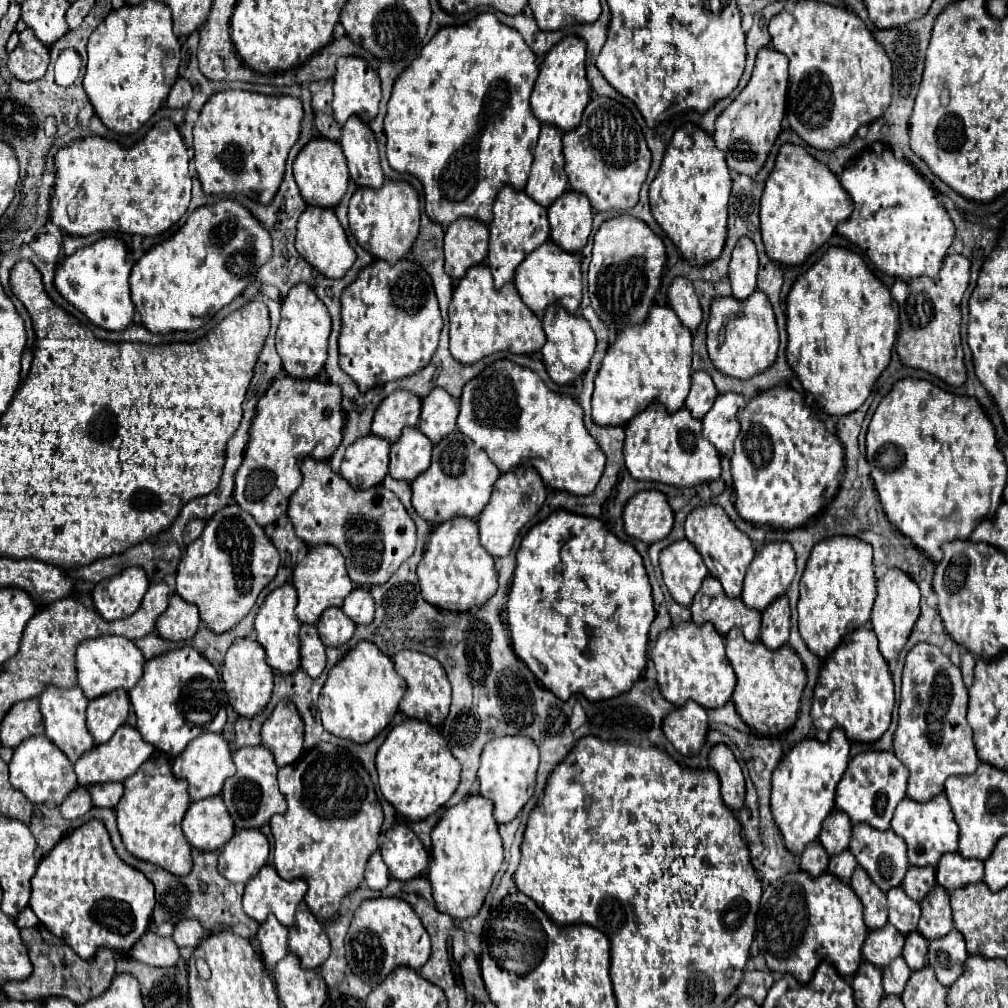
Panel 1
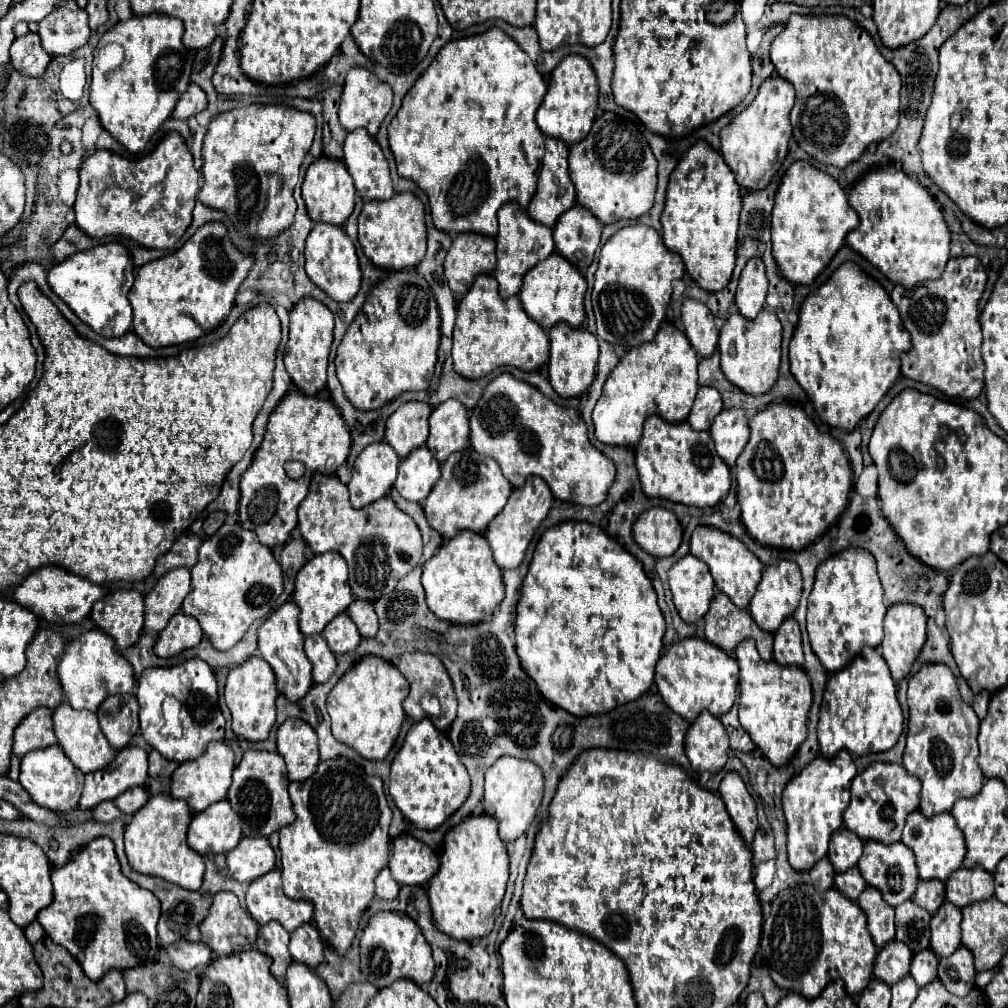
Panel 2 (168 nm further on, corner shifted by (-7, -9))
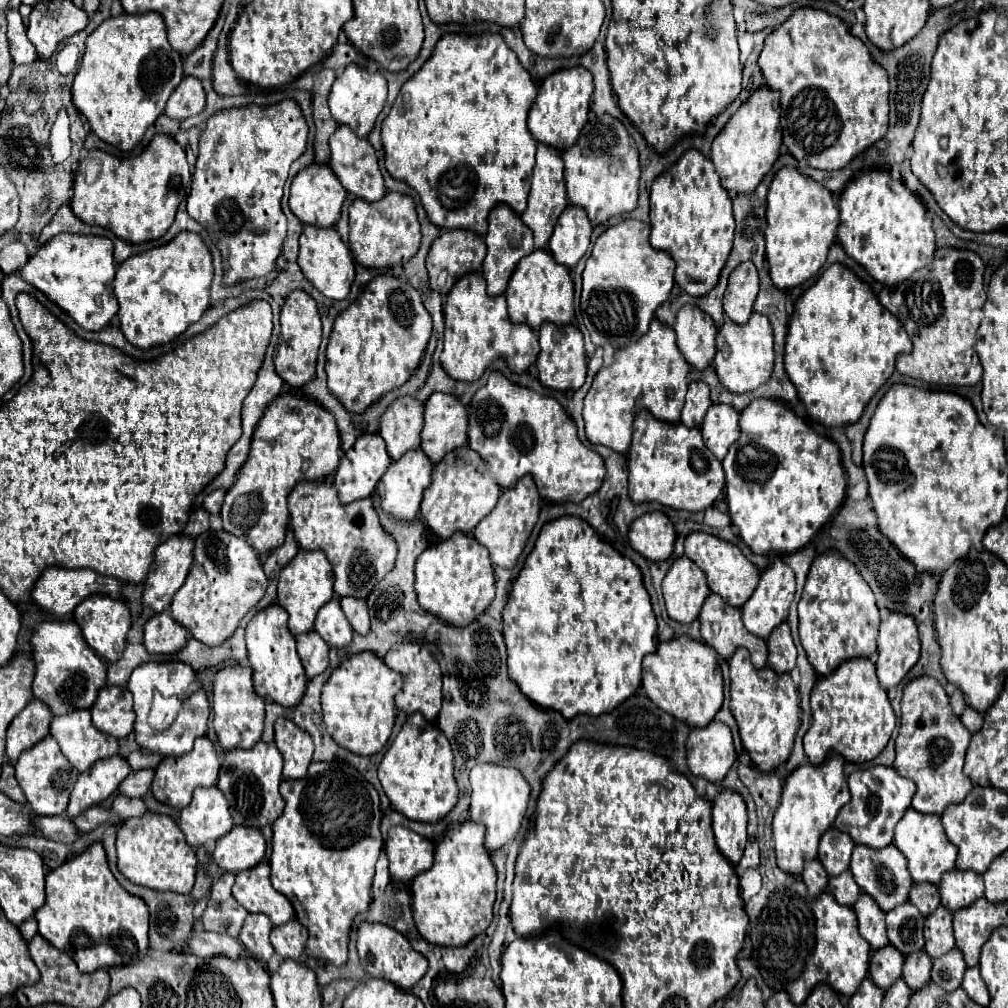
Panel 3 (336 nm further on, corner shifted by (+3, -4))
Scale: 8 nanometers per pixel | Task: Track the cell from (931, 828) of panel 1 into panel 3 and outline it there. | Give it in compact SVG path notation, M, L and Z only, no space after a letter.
M907 809L895 827L895 847L907 857L909 873L911 873L915 883L927 881L927 883L937 885L939 879L943 877L943 873L955 869L957 851L947 841L939 815L923 815L915 809Z

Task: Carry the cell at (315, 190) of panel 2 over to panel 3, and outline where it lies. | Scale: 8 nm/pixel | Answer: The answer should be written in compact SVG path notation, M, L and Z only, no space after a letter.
M309 165L303 171L299 171L291 183L291 197L289 197L289 209L299 217L305 225L315 227L333 227L341 217L341 207L347 197L347 191L335 177L335 173L327 165Z

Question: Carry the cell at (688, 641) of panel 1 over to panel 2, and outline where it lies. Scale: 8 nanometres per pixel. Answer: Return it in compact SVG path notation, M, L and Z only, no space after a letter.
M691 636L677 640L665 650L655 666L655 684L665 704L685 720L693 722L701 710L709 710L719 718L731 710L737 698L739 668L719 646L713 646L713 642L705 638Z

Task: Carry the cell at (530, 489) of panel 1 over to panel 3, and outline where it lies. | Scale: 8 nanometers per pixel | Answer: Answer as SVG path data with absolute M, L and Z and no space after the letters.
M523 475L515 487L505 489L495 509L475 527L475 539L489 549L491 563L503 569L513 569L539 517L539 493L531 475Z

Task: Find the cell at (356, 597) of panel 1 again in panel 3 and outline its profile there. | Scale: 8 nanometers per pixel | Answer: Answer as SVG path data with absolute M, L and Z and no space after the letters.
M343 597L341 599L341 609L343 609L347 621L351 623L353 631L357 631L359 635L367 635L369 633L369 611L367 611L365 599Z

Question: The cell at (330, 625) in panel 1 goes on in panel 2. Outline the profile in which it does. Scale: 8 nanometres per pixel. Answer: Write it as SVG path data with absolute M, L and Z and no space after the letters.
M343 612L339 616L335 616L323 630L323 638L327 640L331 652L335 654L345 654L357 648L357 644L361 642L361 634L357 632L357 626L353 624L353 620Z

